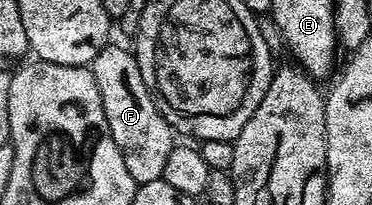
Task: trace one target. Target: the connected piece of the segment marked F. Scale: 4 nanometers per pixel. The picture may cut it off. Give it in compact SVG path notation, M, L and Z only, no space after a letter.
M108 44L100 52L96 52L89 65L92 76L96 76L96 88L100 88L100 104L104 104L104 116L108 120L108 128L112 128L110 134L116 134L114 142L120 142L124 146L126 150L124 158L128 158L128 162L152 162L152 168L164 168L164 163L168 160L168 152L172 152L176 144L176 131L158 111L153 96L148 92L144 84L144 76L140 76L140 64L133 49L126 47L125 50L122 46L114 45Z

